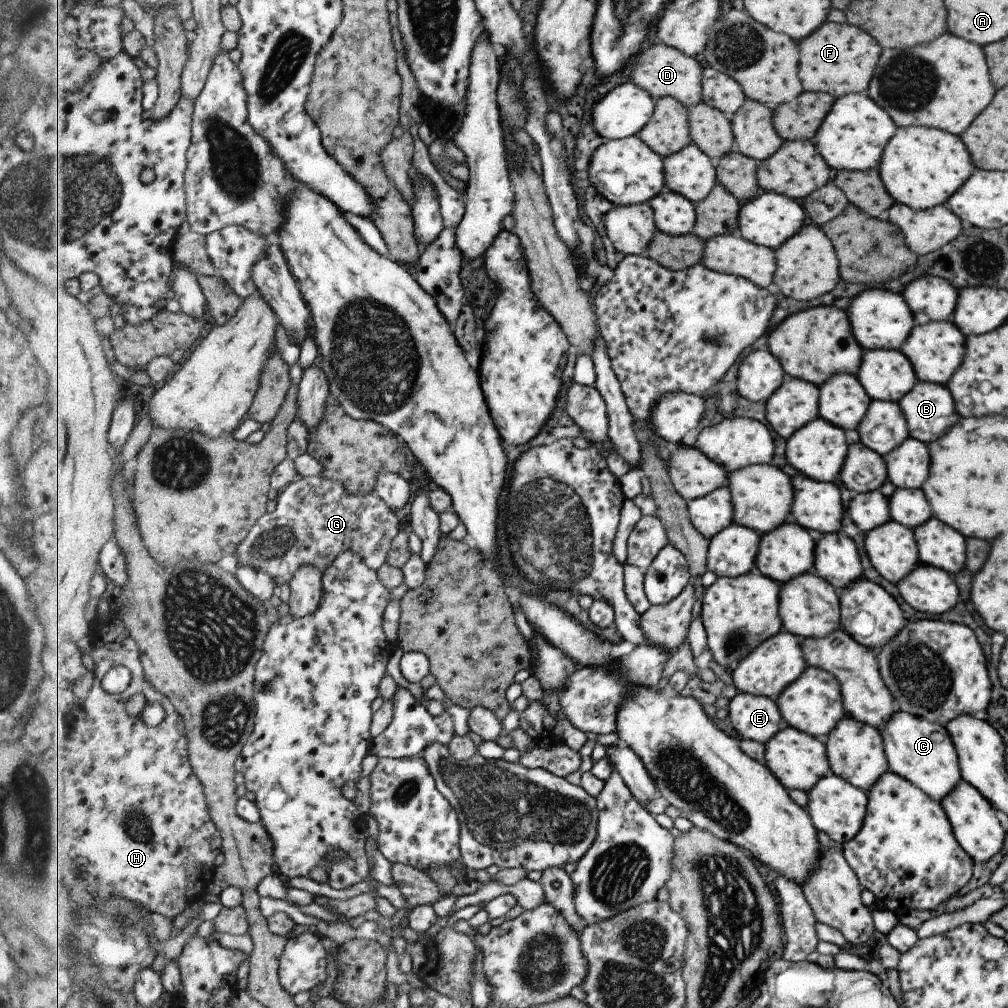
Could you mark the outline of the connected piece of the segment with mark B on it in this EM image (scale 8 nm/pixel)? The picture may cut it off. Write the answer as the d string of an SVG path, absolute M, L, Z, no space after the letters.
M917 380L911 390L906 392L896 403L906 420L908 436L925 444L943 436L943 432L947 432L947 428L953 422L957 422L953 399L945 385Z

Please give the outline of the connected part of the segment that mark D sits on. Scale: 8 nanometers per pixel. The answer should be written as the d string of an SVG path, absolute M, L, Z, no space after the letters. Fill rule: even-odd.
M665 43L643 48L637 56L635 68L630 73L629 82L650 92L656 100L663 97L677 97L688 109L703 102L702 74L705 65L695 58L687 56L678 48L667 46Z

